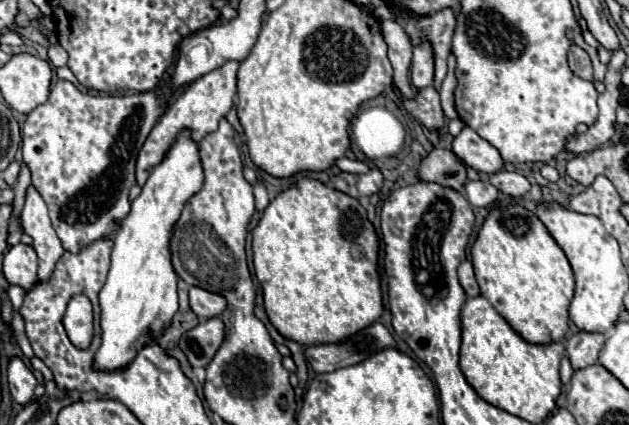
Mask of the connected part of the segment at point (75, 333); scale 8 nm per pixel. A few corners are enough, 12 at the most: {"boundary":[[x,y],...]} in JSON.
{"boundary":[[73,295],[63,315],[63,327],[77,349],[93,339],[91,301]]}

